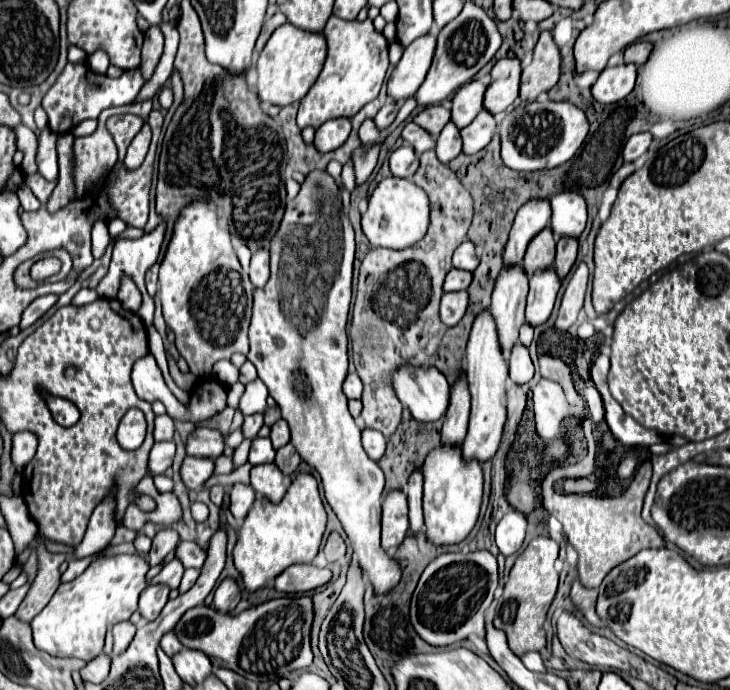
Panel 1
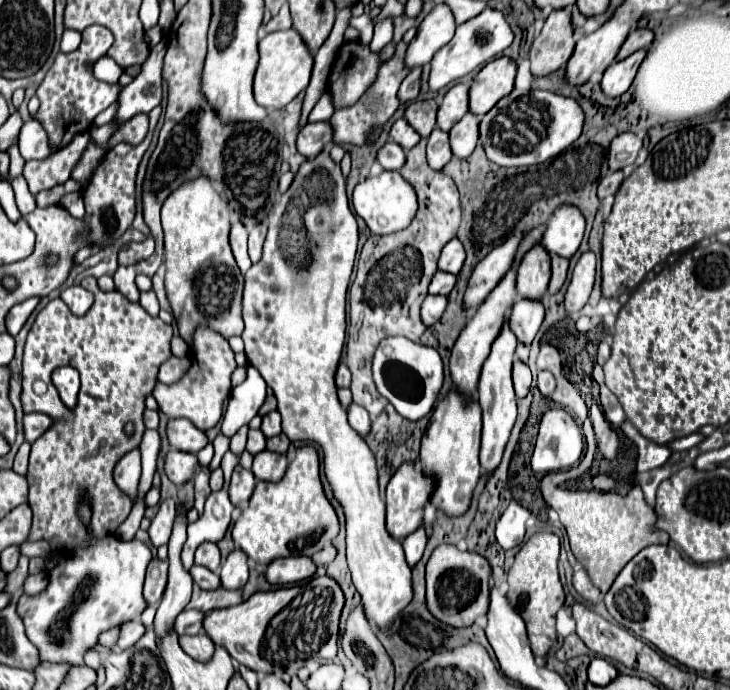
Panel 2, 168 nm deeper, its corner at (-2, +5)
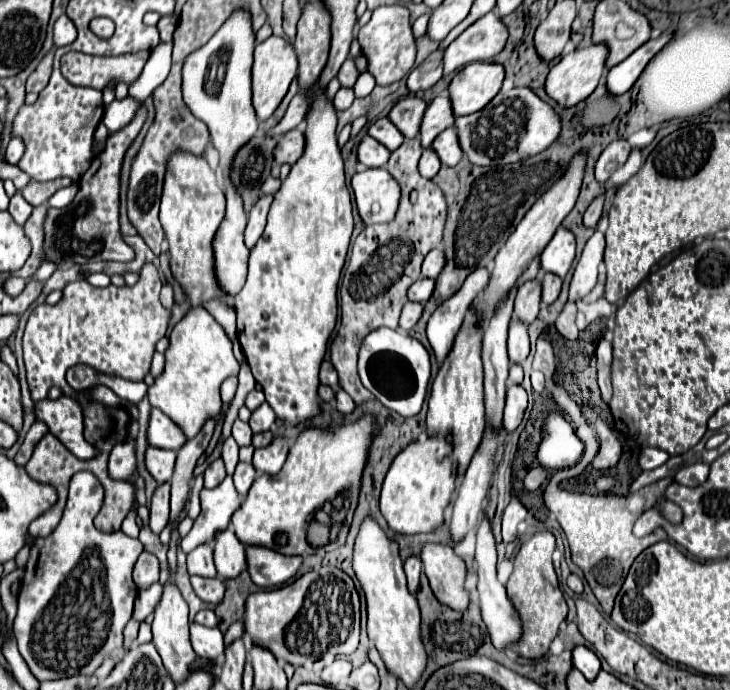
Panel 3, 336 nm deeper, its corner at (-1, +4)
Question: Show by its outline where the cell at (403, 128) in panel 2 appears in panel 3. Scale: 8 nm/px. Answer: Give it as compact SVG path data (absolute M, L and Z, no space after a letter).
M387 117L377 119L377 121L369 127L369 135L375 137L379 143L383 143L389 151L395 151L395 149L401 147L401 143L405 141L405 137L401 135L401 131L399 131Z

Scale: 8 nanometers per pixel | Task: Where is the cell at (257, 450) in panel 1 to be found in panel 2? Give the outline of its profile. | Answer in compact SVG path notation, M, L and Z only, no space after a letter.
M250 430L250 432L248 432L246 450L248 450L250 454L258 454L258 452L262 452L264 448L266 448L266 438L264 438L264 434L262 434L260 430Z

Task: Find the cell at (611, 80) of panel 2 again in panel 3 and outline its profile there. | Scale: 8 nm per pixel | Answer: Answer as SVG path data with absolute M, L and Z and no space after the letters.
M667 31L657 39L649 39L645 45L641 45L637 51L633 51L625 61L611 67L609 75L607 75L607 91L611 95L623 95L625 91L629 91L633 87L633 83L637 81L637 77L641 75L641 71L645 69L645 65L651 61L651 57L665 47L665 43L671 39L671 35L673 35L673 31L671 33Z

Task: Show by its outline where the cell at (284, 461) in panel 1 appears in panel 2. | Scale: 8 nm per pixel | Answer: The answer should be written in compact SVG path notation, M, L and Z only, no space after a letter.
M280 434L280 436L272 436L266 440L266 450L272 450L272 452L286 452L288 450L288 444L290 440L286 438L286 434Z

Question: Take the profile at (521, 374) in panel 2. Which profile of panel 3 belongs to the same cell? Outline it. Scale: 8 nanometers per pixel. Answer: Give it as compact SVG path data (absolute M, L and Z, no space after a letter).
M509 383L505 413L503 413L503 429L507 433L511 433L513 429L517 429L517 425L523 419L525 409L527 409L527 391L523 389L523 385Z

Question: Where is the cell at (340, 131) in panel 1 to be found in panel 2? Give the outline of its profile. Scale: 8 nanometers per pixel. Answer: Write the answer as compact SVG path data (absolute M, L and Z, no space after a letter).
M318 122L318 124L306 124L298 138L296 138L296 148L302 156L306 158L314 158L322 152L322 148L332 142L332 134L330 134L330 124L328 122Z

